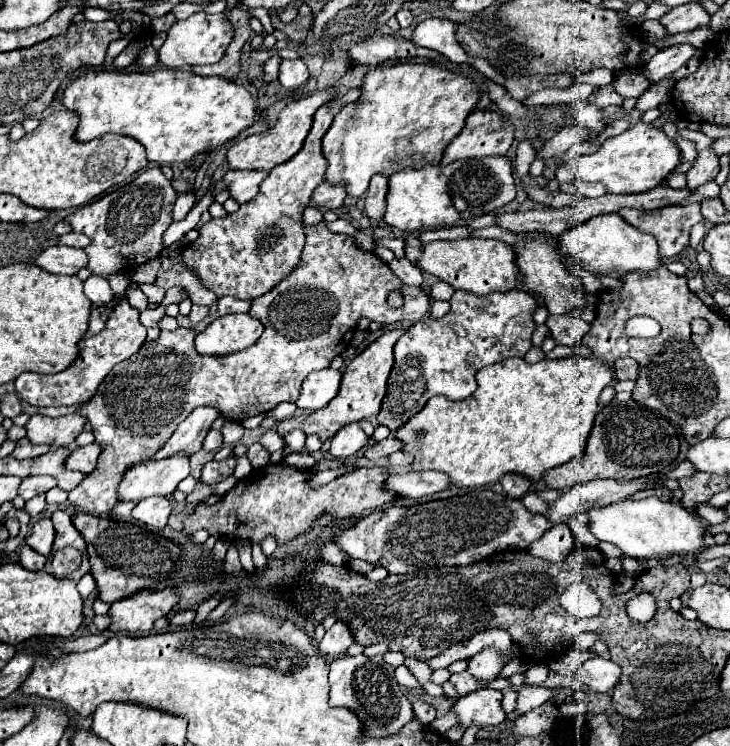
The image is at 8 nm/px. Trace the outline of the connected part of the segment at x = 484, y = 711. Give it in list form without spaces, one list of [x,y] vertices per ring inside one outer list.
[[[486,687],[456,699],[450,711],[458,717],[458,727],[462,729],[468,729],[472,725],[498,725],[506,719],[500,701],[502,691]]]

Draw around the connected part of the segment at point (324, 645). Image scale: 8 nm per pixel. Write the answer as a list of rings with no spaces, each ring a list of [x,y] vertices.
[[[336,621],[334,627],[324,633],[322,641],[318,643],[318,651],[320,655],[334,659],[334,657],[342,657],[352,643],[354,639],[350,637],[350,631],[346,629],[346,625],[342,625],[342,621]]]

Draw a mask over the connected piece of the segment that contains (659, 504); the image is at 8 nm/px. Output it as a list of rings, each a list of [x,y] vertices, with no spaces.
[[[646,497],[640,501],[620,501],[602,509],[590,509],[588,513],[590,531],[596,539],[608,541],[622,549],[624,555],[634,559],[666,559],[672,555],[688,557],[696,555],[706,547],[706,529],[710,523],[698,513],[688,513],[678,503],[666,503],[658,497]]]

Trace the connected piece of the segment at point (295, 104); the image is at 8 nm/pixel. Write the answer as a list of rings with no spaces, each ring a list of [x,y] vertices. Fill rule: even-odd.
[[[326,89],[322,93],[316,93],[312,97],[300,99],[300,101],[292,101],[290,105],[286,105],[282,109],[282,113],[278,115],[278,121],[274,123],[272,129],[256,133],[256,135],[248,135],[246,139],[238,141],[236,145],[232,145],[226,153],[226,161],[230,165],[230,169],[254,169],[254,171],[270,171],[276,165],[282,165],[286,161],[290,161],[304,145],[310,127],[312,127],[312,115],[316,113],[318,107],[326,105],[328,101],[334,99],[334,89]]]

